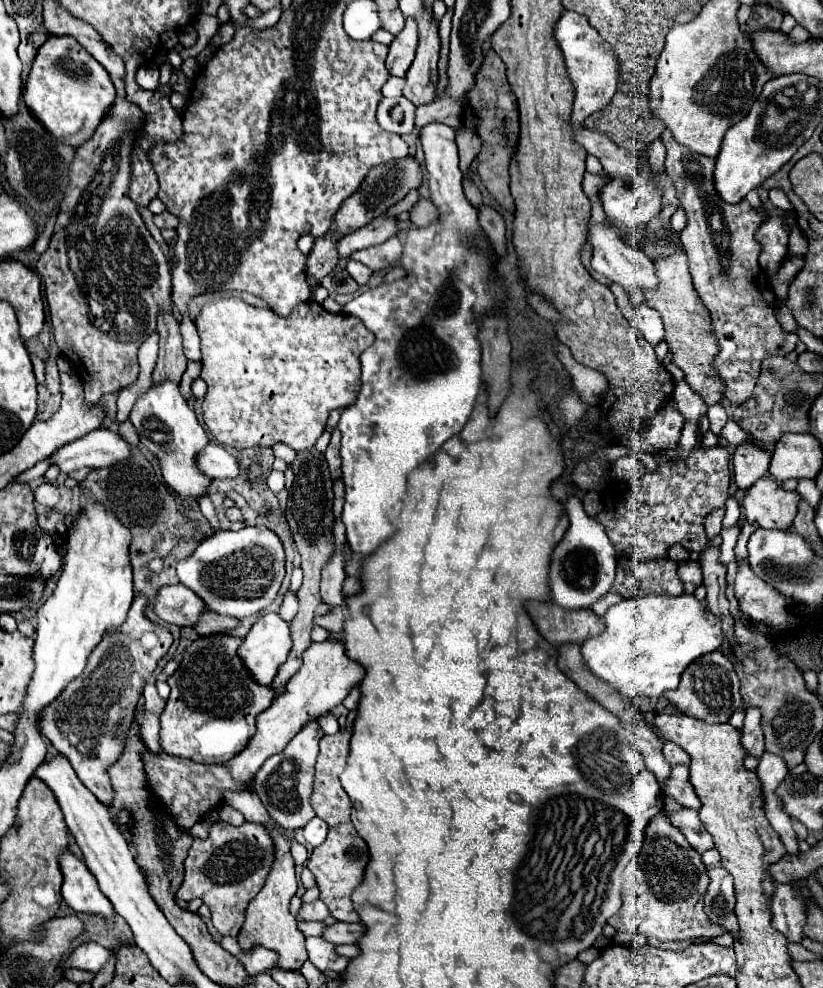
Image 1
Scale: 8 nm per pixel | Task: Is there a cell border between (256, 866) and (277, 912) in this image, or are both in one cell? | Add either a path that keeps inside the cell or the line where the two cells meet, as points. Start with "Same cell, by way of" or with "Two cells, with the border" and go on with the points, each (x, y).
Two cells, with the border (237, 938), (244, 925), (248, 906), (252, 898), (256, 897), (256, 894), (260, 892), (262, 886), (266, 883), (275, 862), (275, 844), (267, 827)

